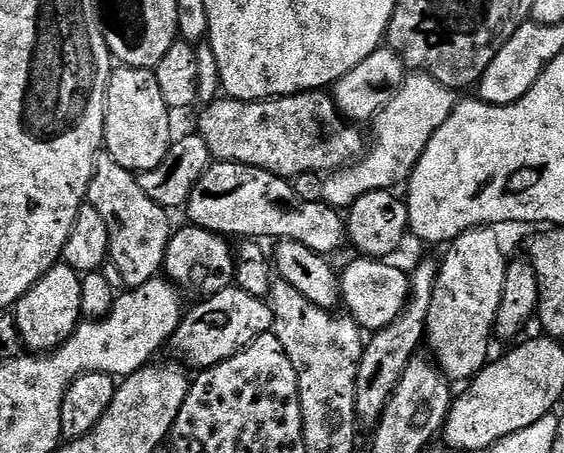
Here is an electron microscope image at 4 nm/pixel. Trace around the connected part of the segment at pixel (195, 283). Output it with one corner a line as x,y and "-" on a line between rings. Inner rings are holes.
186,224
183,230
175,229
166,249
165,277
179,291
202,294
198,296
203,299
212,297
219,290
233,287
236,282
236,270
234,274
234,254
230,251
229,244
231,245
223,235
214,234
211,230
193,224

